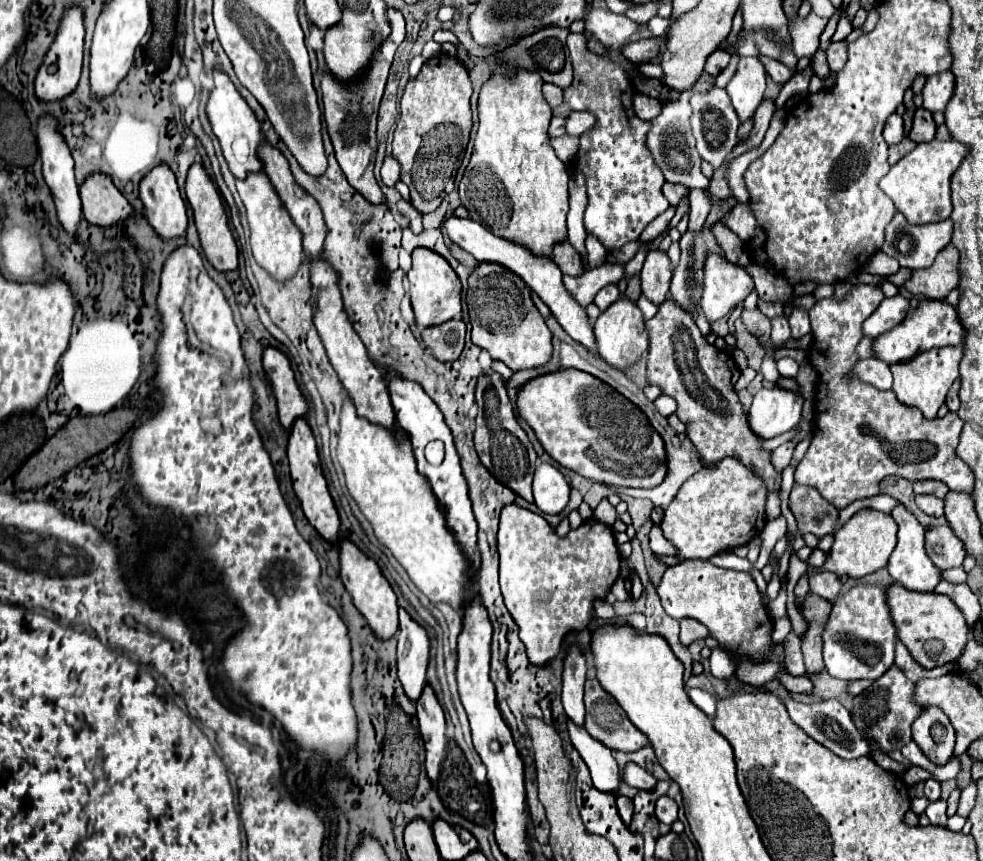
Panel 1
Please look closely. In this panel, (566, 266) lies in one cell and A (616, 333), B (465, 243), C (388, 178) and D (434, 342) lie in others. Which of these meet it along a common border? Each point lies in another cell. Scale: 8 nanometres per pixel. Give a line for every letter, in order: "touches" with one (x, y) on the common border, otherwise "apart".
A: apart
B: touches (557, 266)
C: apart
D: apart

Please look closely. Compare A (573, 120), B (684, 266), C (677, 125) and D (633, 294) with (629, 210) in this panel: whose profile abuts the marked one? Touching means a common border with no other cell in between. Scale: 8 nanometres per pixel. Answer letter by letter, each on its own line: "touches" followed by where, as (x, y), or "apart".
A: touches (594, 118)
B: apart
C: touches (651, 153)
D: apart

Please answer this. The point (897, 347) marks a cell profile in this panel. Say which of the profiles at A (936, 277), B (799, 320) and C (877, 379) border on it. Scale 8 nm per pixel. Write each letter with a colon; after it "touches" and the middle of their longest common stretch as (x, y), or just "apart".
A: touches (936, 299)
B: apart
C: touches (882, 360)

